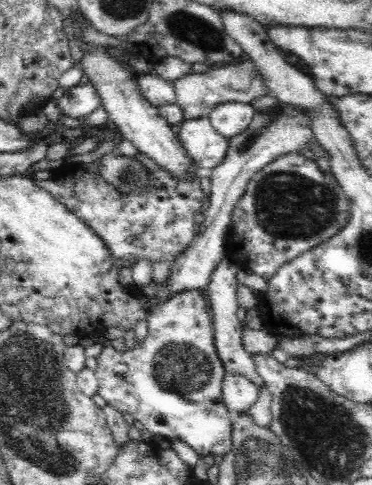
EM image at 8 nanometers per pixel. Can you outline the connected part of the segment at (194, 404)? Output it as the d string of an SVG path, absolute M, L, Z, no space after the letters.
M198 289L185 290L169 296L146 312L148 336L144 341L125 352L116 351L112 345L102 348L96 357L95 373L98 379L97 394L107 404L120 412L132 414L151 434L159 434L173 442L175 438L190 445L200 457L213 456L220 459L230 452L232 446L231 413L224 406L221 386L225 370L219 361L213 343L214 332L208 298Z

